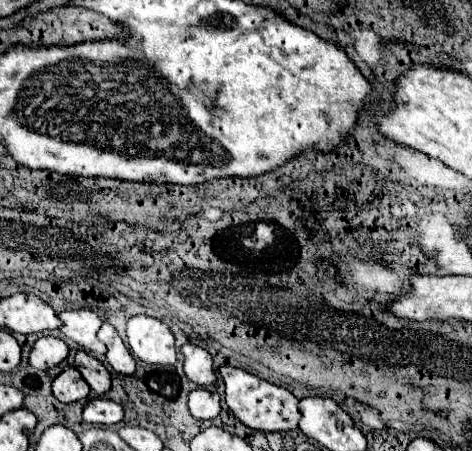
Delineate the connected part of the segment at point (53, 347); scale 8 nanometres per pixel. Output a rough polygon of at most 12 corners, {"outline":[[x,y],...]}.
{"outline":[[57,336],[39,338],[29,354],[37,370],[55,368],[69,354]]}

